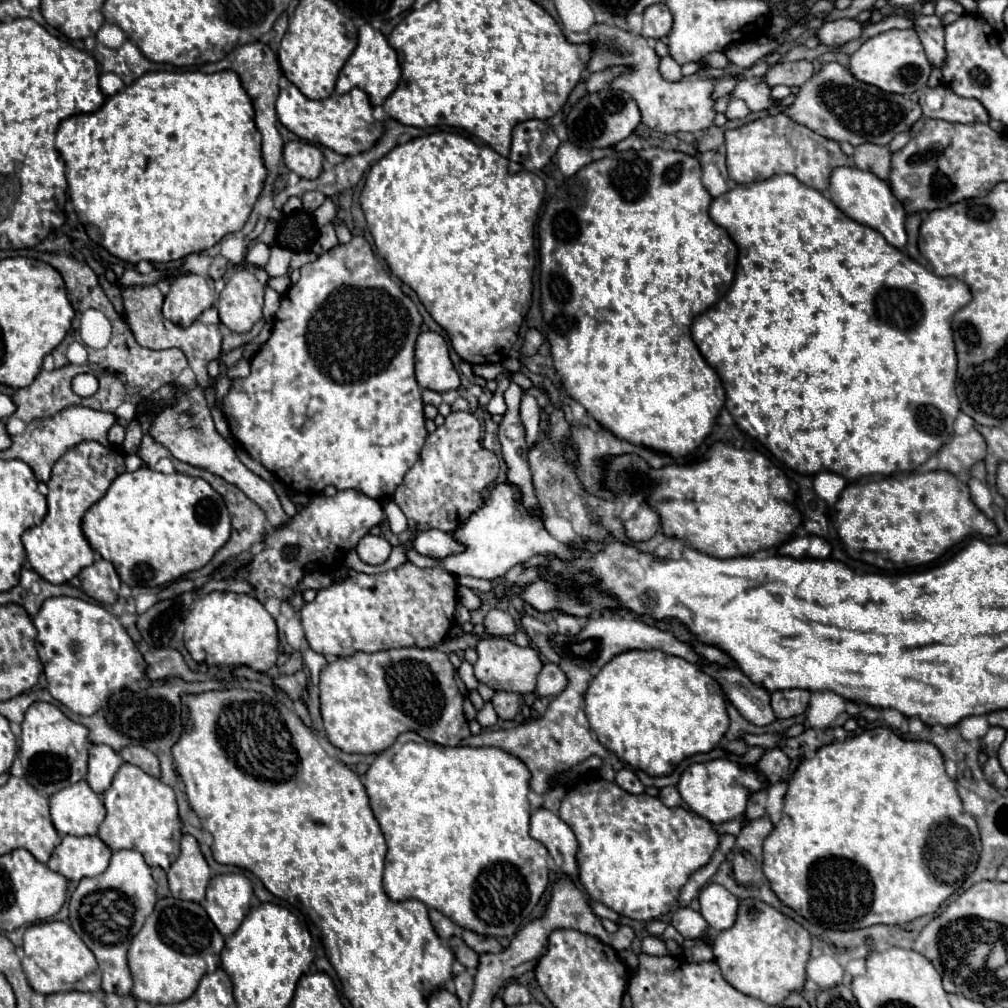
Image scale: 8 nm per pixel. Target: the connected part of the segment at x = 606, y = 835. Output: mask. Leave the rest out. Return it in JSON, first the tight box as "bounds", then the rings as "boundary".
{"bounds":[560,779,720,921],"boundary":[[[604,779],[570,787],[562,799],[560,819],[578,839],[578,879],[586,893],[636,921],[668,915],[690,875],[702,869],[720,845],[720,833],[712,823],[688,807],[666,807],[658,797],[630,795]]]}

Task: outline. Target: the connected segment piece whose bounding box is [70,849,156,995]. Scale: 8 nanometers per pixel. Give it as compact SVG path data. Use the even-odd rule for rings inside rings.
M134 849L114 851L108 869L92 879L82 879L70 897L70 925L76 935L96 955L102 971L102 991L128 995L132 989L132 977L128 969L126 951L130 939L142 929L146 917L156 905L156 883L150 875L150 867L142 855Z

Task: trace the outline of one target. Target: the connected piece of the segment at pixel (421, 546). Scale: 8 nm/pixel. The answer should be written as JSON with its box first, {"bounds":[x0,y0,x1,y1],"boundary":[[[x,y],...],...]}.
{"bounds":[412,529,466,559],"boundary":[[[438,529],[418,533],[412,543],[414,543],[418,553],[428,555],[432,559],[444,559],[448,555],[466,551],[466,545],[458,543],[452,533],[444,533],[444,531],[438,531]]]}

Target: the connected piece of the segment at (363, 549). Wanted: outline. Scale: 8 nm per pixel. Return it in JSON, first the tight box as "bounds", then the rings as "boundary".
{"bounds":[358,535,392,565],"boundary":[[[366,535],[360,539],[358,547],[358,557],[368,563],[368,565],[382,565],[386,563],[392,547],[384,537],[376,537],[376,535]]]}

